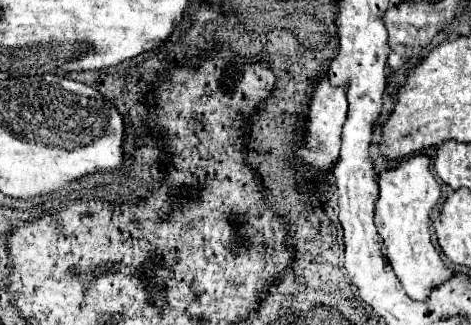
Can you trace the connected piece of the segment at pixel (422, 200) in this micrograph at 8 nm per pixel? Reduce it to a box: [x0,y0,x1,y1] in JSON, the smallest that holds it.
[374,153,452,301]

